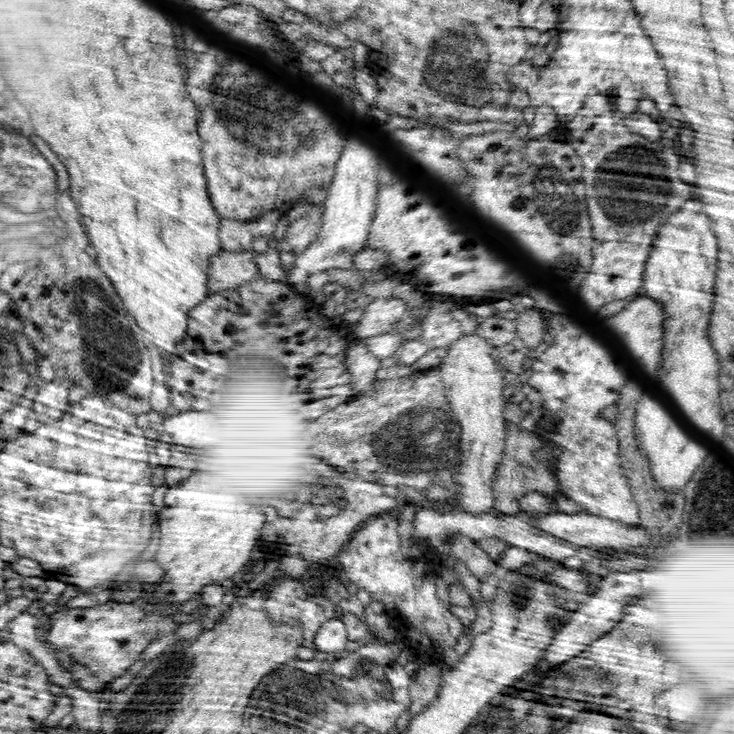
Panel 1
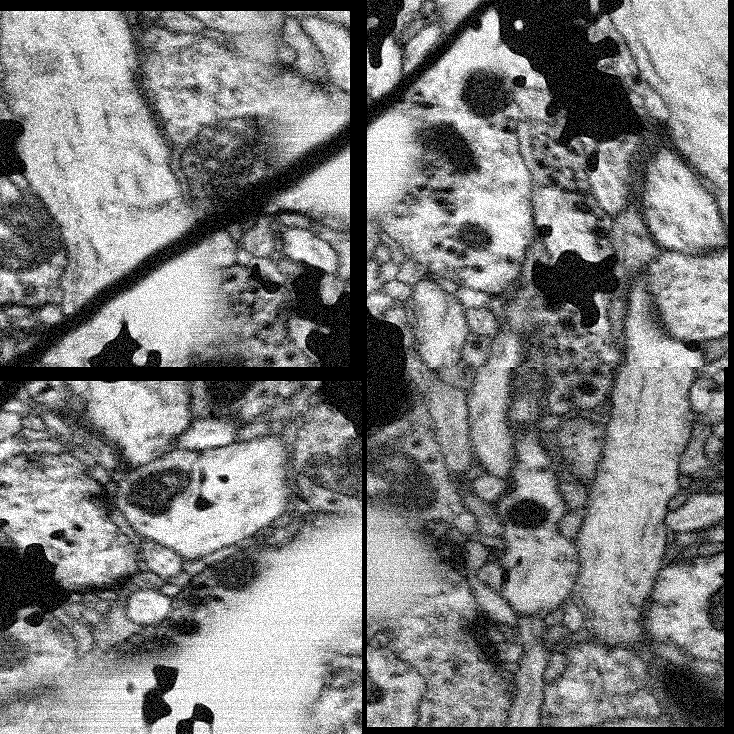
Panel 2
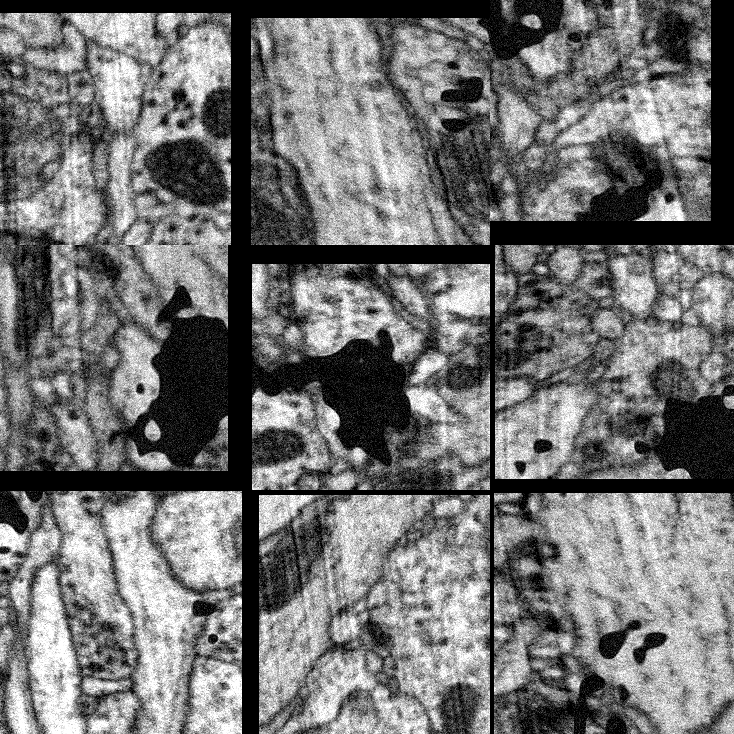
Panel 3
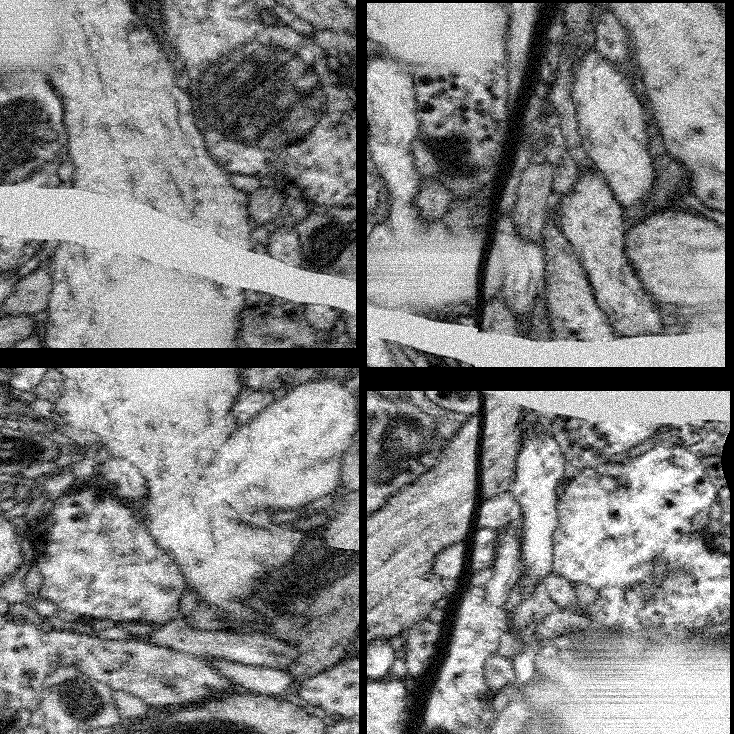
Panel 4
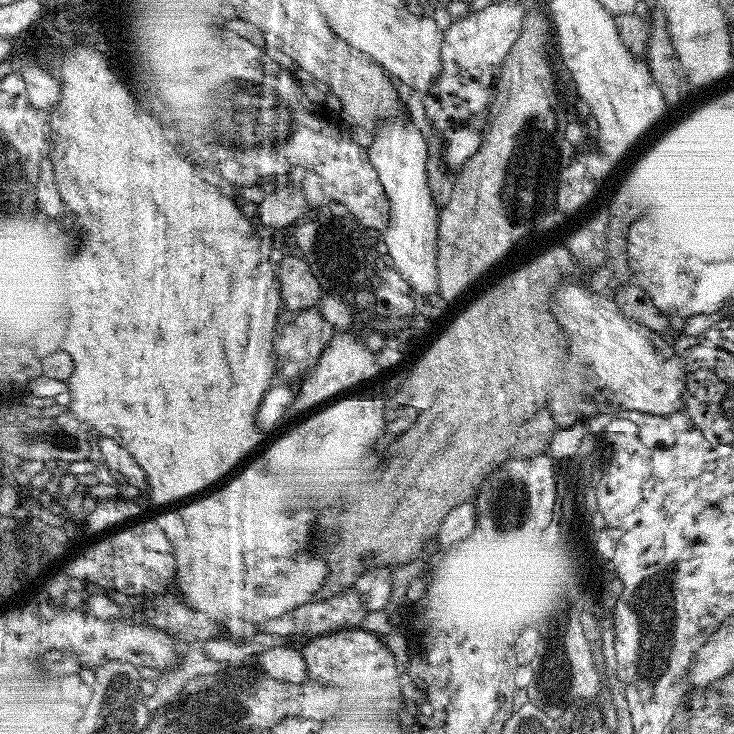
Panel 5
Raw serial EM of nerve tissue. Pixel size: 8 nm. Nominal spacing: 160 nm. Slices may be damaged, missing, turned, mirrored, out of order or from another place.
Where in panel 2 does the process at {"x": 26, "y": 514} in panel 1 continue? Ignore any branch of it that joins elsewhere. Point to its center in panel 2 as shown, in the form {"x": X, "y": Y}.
{"x": 53, "y": 513}

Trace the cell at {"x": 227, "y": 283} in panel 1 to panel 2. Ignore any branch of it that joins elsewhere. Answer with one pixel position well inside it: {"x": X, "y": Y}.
{"x": 217, "y": 249}

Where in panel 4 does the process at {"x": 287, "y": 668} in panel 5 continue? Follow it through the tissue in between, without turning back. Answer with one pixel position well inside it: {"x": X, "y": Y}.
{"x": 271, "y": 683}

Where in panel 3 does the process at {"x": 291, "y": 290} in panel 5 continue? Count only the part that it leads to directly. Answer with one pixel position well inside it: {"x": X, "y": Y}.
{"x": 565, "y": 262}

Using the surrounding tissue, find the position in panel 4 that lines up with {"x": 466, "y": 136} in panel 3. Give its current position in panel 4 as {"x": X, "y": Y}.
{"x": 221, "y": 59}

